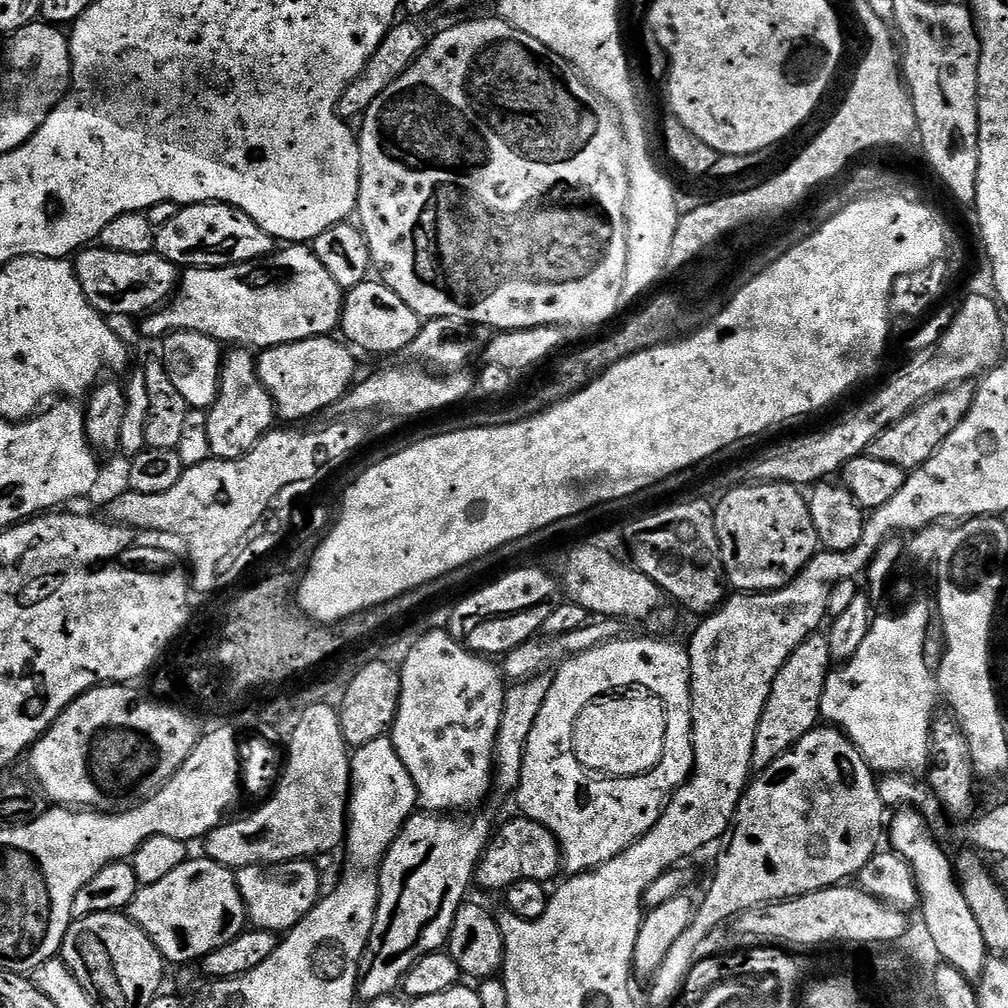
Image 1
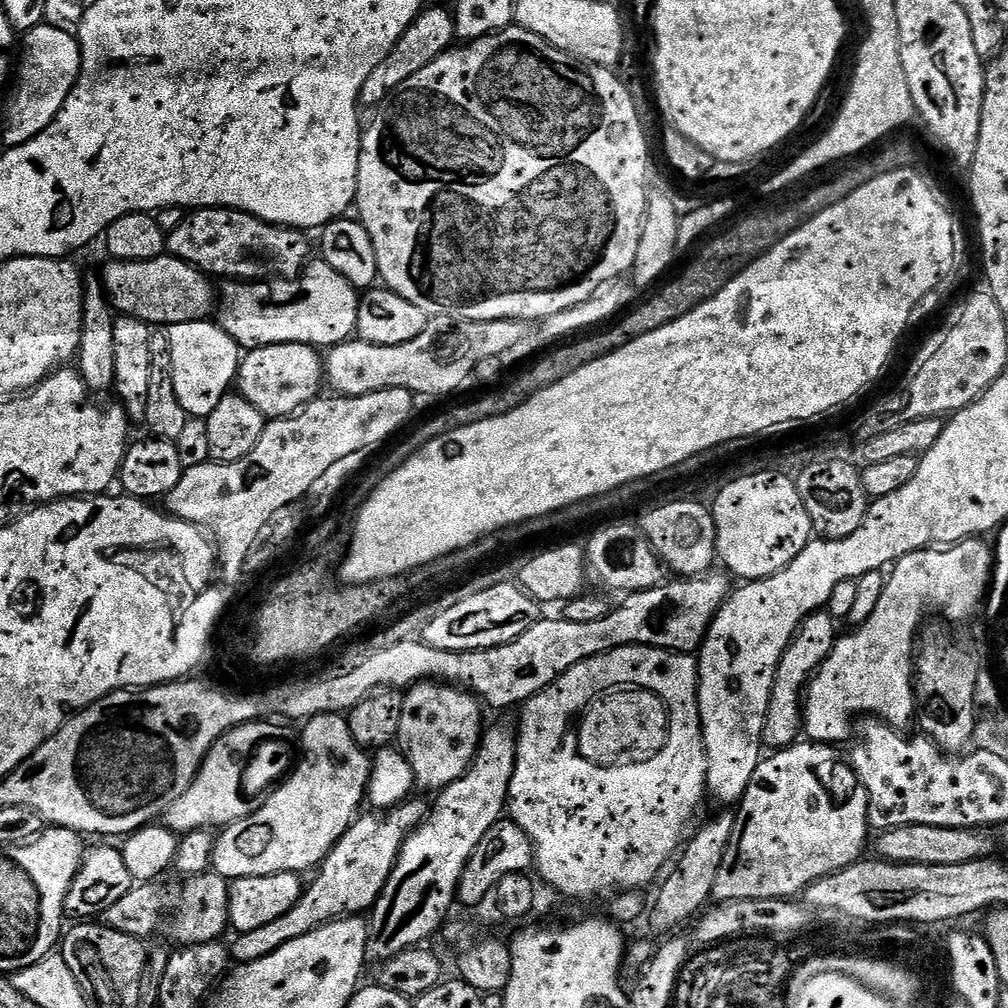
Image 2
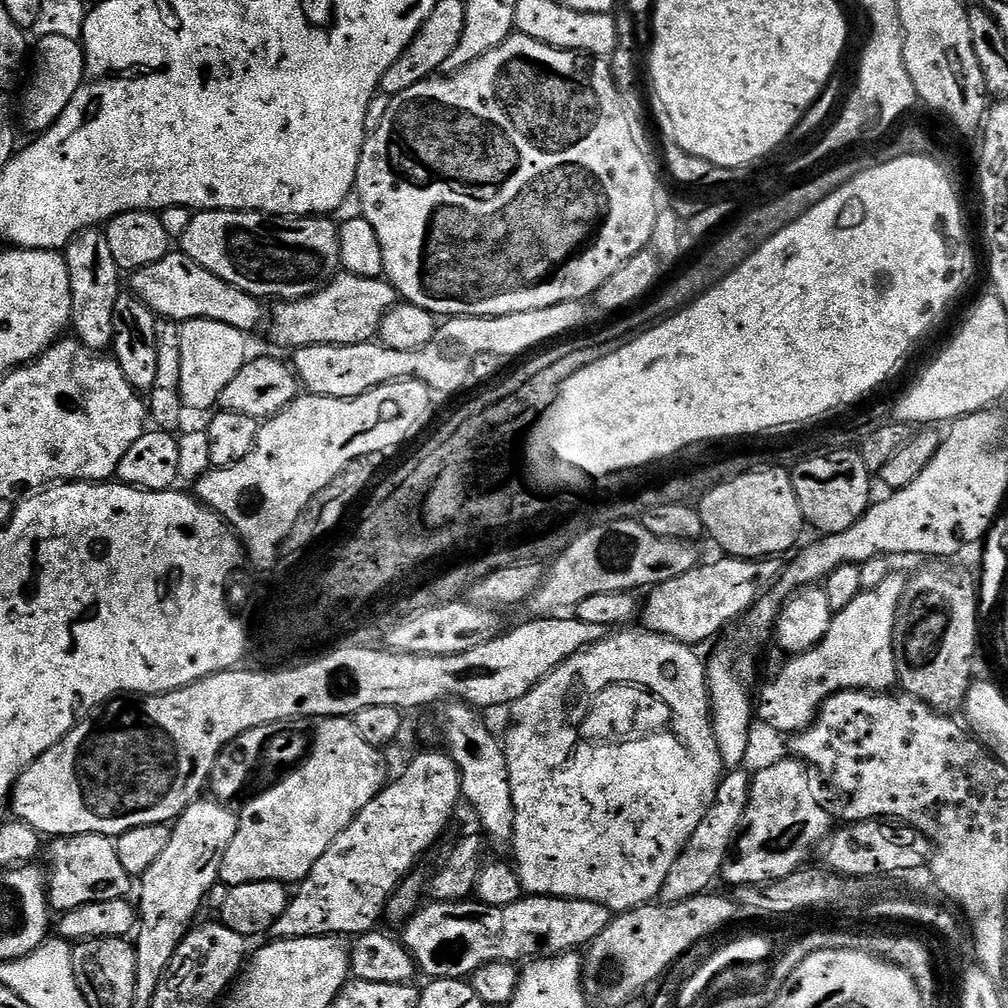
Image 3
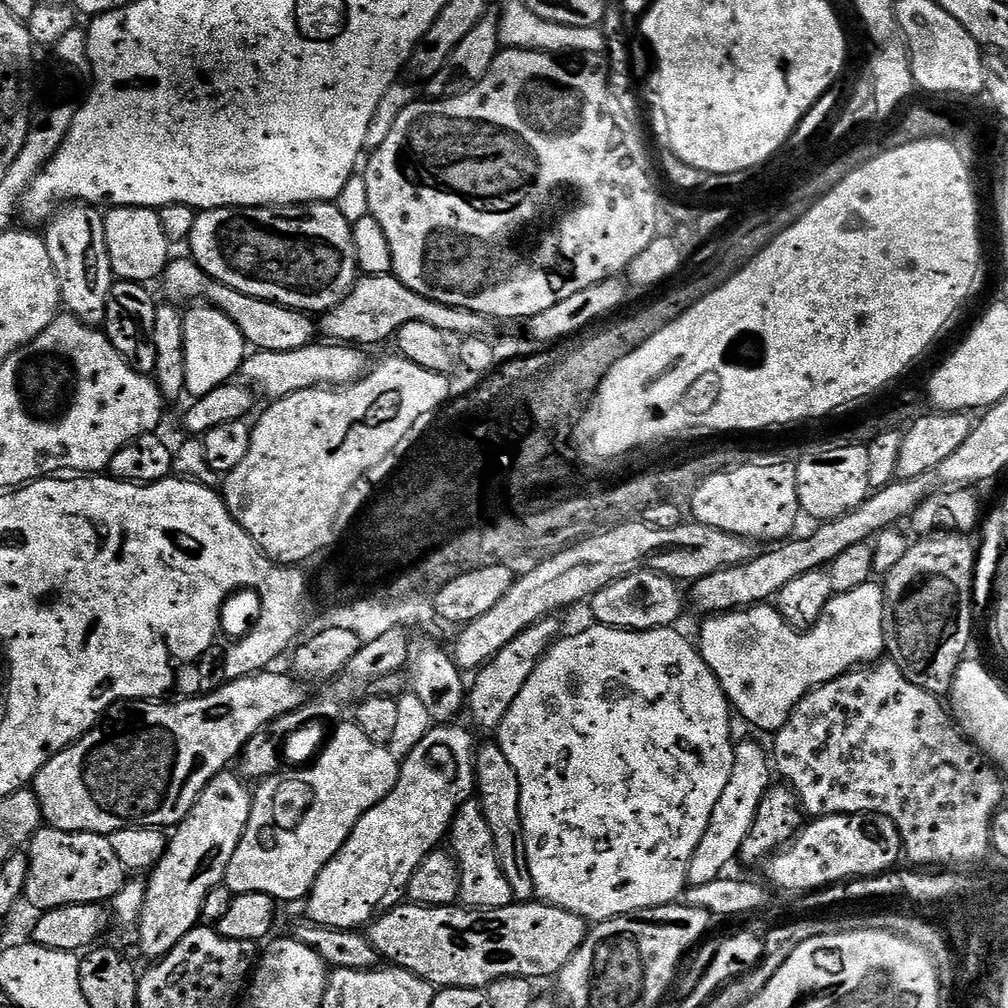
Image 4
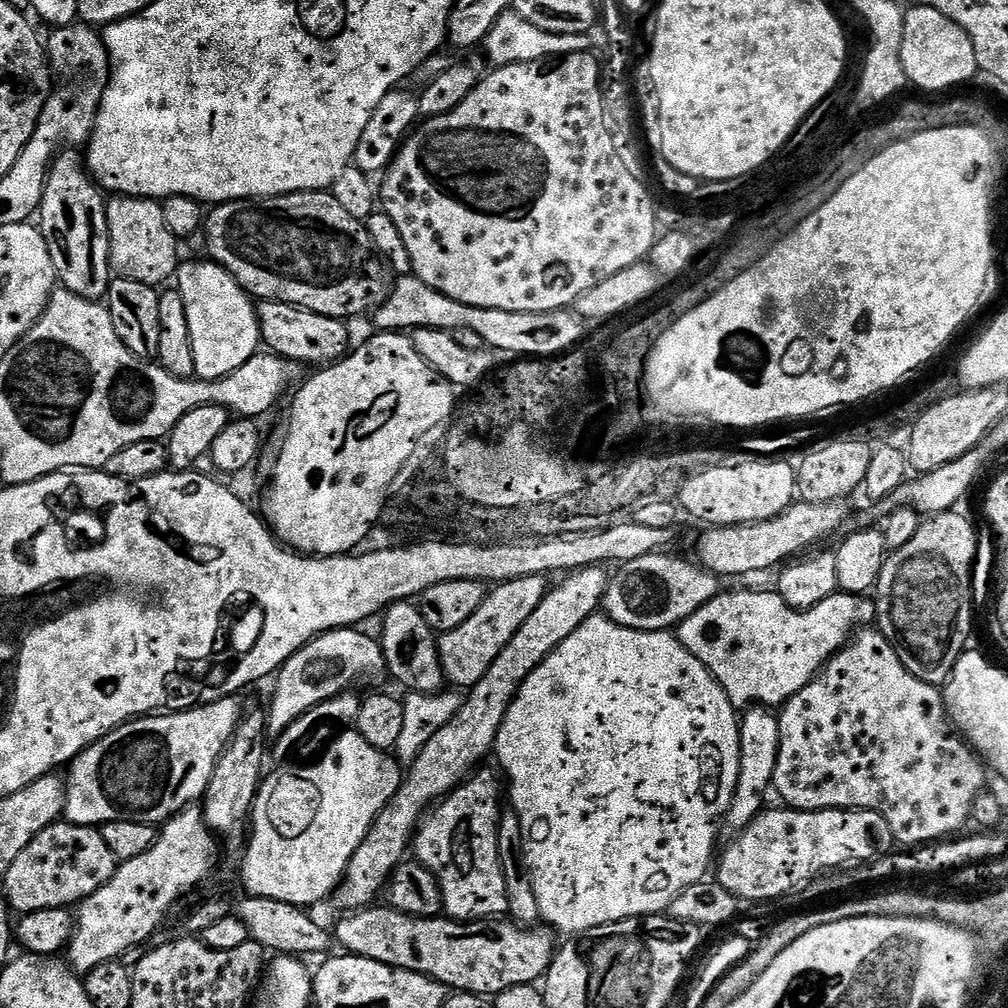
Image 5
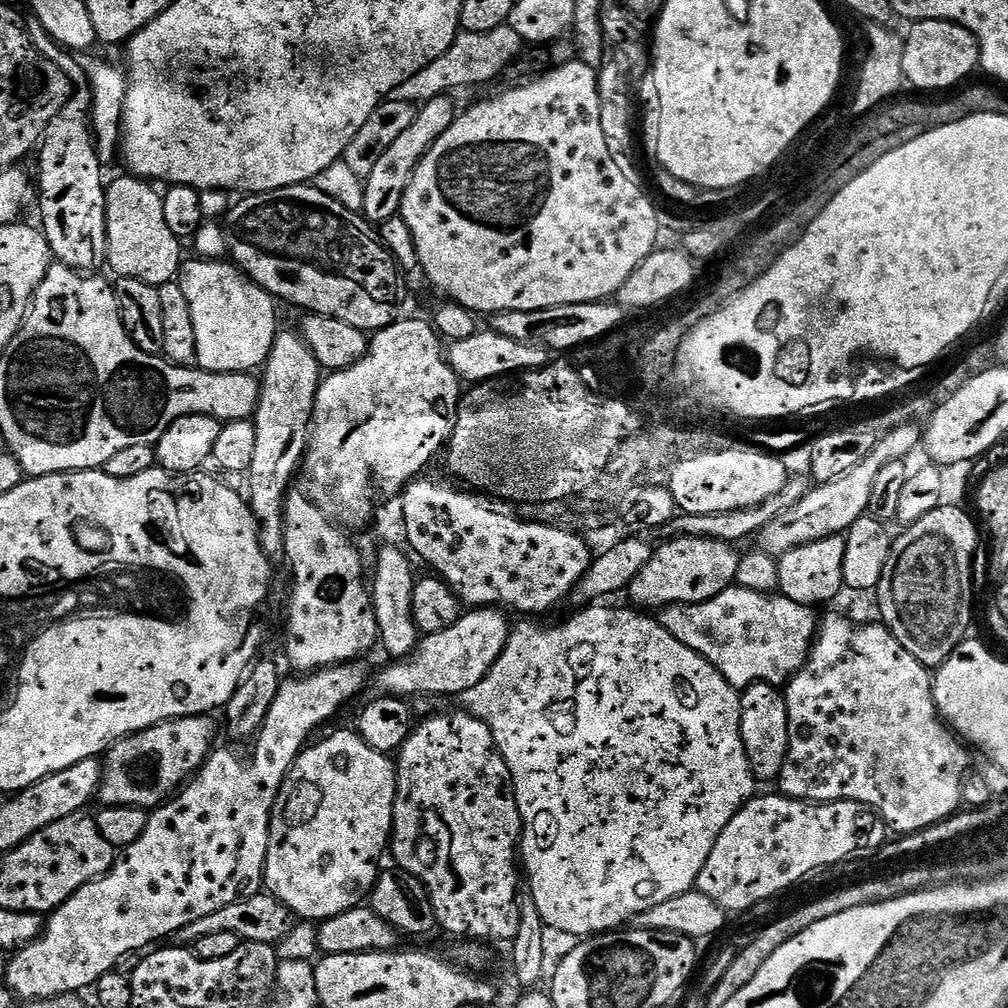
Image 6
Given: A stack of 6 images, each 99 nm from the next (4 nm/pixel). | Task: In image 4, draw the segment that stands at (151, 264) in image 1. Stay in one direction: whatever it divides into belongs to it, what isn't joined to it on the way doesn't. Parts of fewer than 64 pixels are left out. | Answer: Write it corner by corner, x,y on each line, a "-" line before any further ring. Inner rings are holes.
169,259
168,267
164,269
162,285
169,301
177,306
187,305
189,302
203,302
205,305
217,308
224,312
236,326
245,341
253,349
262,352
285,352
286,350
298,350
302,346
313,343
318,336
318,328
312,325
311,315
283,308
281,304
259,300
253,296
242,294
222,282
218,282
213,276
206,275
195,260

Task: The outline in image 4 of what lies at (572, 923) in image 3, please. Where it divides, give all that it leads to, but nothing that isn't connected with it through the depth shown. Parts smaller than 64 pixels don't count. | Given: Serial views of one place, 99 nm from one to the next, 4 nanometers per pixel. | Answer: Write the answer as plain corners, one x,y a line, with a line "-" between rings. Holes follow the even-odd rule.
541,900
517,901
510,906
489,909
467,909
458,904
426,907
402,902
372,921
366,935
387,963
422,977
433,987
482,990
506,977
538,980
559,975
569,958
581,948
589,931
589,923
580,915

